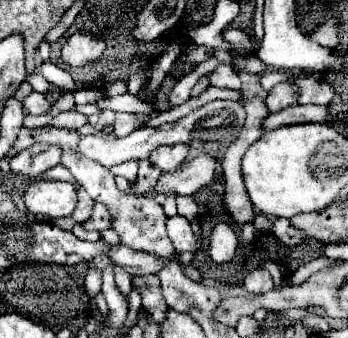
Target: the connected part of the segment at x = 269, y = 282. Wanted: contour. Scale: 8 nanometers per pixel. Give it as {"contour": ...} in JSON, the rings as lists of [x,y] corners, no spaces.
{"contour":[[[257,268],[257,270],[251,270],[245,280],[243,280],[245,288],[251,292],[251,294],[263,294],[267,290],[273,290],[273,278],[267,270],[263,268]]]}

